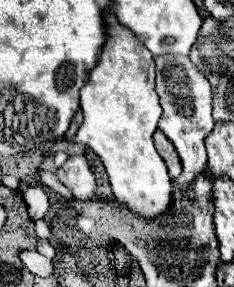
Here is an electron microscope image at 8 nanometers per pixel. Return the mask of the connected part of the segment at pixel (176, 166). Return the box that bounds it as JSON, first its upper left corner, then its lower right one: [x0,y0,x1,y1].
[154,131,182,179]

